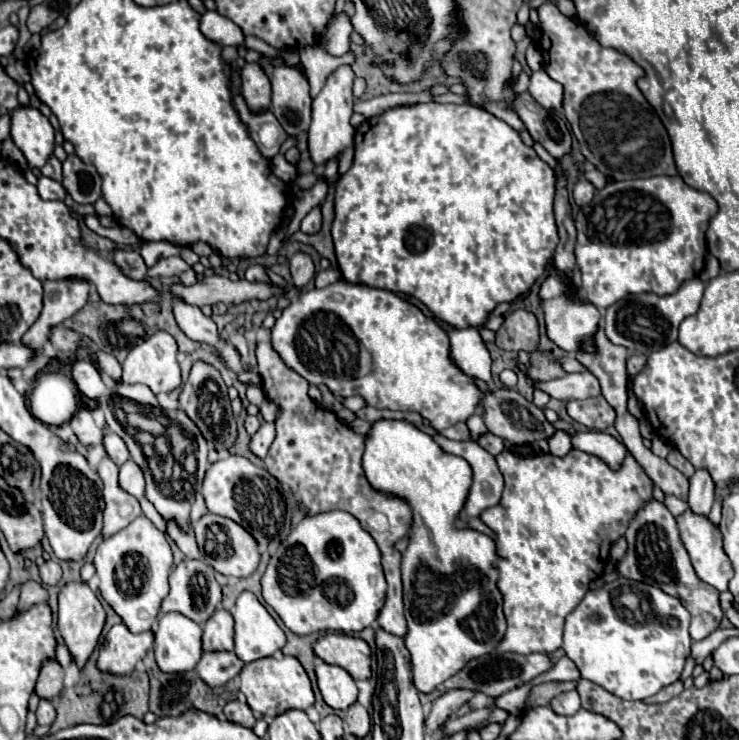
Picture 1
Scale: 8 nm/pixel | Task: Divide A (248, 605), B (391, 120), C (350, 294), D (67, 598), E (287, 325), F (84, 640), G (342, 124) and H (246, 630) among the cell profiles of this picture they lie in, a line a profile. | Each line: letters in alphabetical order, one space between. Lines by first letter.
A H
B
C E
D F
G

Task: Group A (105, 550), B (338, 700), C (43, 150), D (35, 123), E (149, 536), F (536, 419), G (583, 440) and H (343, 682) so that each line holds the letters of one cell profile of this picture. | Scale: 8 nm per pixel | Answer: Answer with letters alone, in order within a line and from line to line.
A E
B H
C D
F
G

